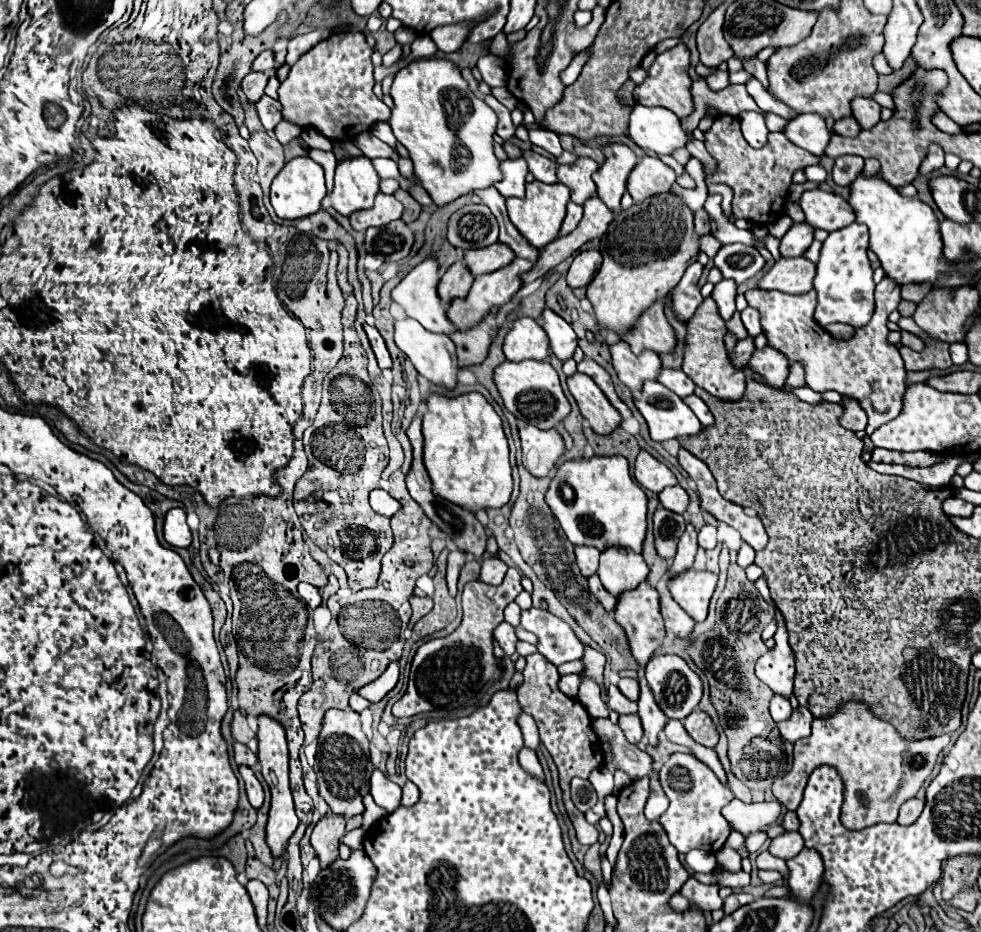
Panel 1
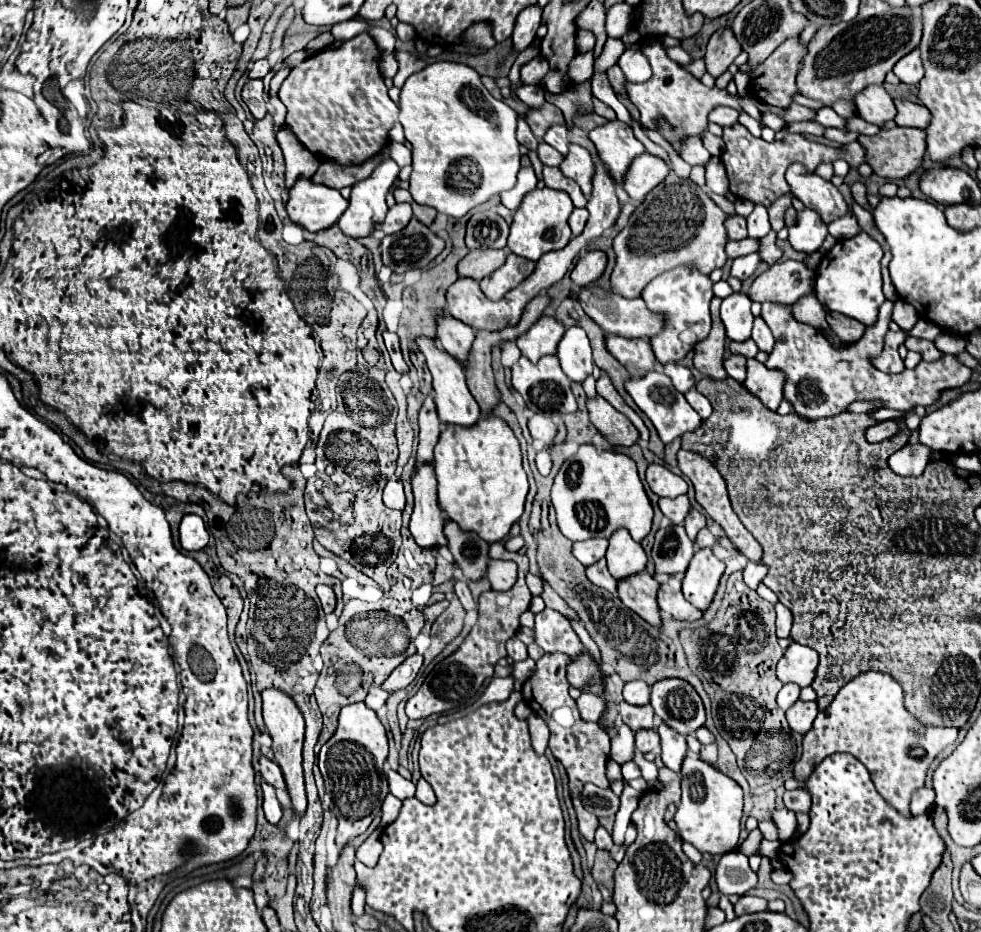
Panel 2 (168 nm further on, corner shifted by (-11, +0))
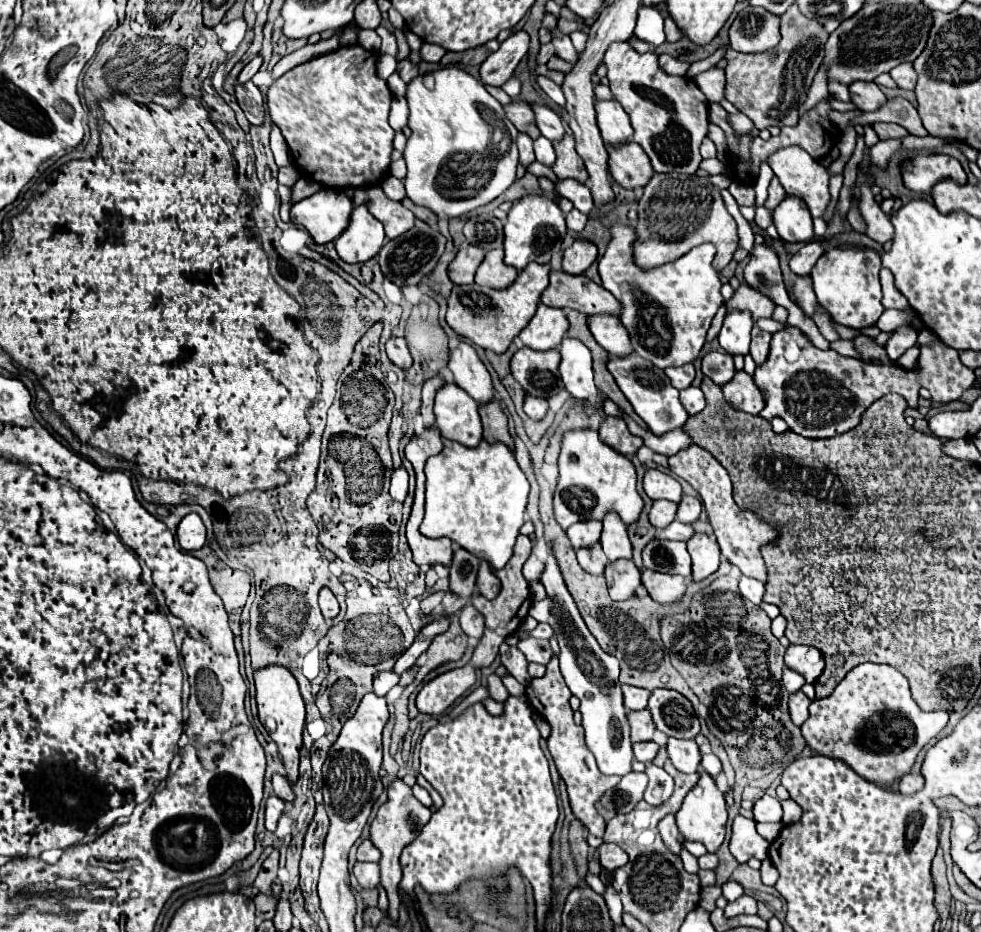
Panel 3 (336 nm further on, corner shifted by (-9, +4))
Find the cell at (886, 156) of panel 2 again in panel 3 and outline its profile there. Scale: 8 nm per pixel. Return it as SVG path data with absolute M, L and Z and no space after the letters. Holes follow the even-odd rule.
M878 122L878 124L874 124L874 130L878 132L880 140L884 140L884 138L906 138L906 136L910 136L910 134L906 132L906 128L898 126L898 124L884 124L884 122Z

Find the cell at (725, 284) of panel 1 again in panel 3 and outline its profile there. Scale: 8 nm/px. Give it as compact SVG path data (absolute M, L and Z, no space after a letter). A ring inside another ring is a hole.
M748 310L744 312L728 312L724 316L722 330L718 334L720 346L728 354L748 354L750 348L750 330L752 330L752 316Z

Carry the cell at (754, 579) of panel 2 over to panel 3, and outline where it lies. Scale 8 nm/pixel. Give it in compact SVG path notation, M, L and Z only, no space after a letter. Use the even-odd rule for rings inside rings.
M742 576L740 578L740 592L742 596L746 596L750 602L760 604L762 596L764 596L764 584L760 580L754 580L750 576Z

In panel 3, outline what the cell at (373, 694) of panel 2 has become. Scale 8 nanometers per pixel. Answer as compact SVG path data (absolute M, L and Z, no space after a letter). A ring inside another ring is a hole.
M392 670L390 672L378 672L376 676L374 676L374 694L376 696L386 696L386 692L392 688L392 686L396 686L398 684L398 674L394 674Z

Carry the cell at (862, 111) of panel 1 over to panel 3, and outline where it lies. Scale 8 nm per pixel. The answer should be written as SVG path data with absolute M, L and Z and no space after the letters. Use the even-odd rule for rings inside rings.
M876 82L850 84L850 98L852 98L852 104L862 112L876 112L888 102L886 94L880 90Z

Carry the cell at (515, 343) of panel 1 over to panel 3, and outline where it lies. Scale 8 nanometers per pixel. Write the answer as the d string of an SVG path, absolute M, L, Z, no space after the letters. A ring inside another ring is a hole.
M538 304L536 314L528 322L528 326L518 334L518 338L526 348L544 352L558 348L566 330L568 330L568 320L564 316L564 310Z

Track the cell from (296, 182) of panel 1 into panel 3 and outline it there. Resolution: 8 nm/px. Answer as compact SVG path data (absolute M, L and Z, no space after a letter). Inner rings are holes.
M334 188L320 190L290 208L290 218L294 224L304 226L314 242L324 244L342 234L352 212L352 200Z

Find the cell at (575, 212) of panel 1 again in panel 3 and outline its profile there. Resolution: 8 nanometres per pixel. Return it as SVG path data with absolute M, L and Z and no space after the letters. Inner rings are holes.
M572 208L572 212L566 214L566 224L568 224L568 228L572 232L582 232L582 228L586 226L586 220L588 218L580 210L576 210L576 208Z

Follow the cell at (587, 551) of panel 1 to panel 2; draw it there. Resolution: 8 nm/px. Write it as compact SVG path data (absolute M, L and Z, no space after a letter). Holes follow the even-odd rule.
M592 538L592 540L584 540L584 542L574 542L572 544L572 554L584 566L590 566L596 560L604 558L606 548L608 548L608 540L604 540L604 538Z

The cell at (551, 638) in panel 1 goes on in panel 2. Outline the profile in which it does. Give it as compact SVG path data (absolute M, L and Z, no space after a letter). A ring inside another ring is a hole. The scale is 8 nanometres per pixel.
M544 608L540 614L536 614L534 642L546 652L564 652L568 656L576 656L584 650L570 622L560 612L550 608Z

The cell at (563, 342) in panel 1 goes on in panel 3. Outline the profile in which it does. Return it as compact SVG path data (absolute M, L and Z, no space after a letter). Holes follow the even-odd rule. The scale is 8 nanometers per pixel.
M566 336L560 342L560 376L566 386L566 390L574 398L586 398L586 400L596 400L598 390L592 378L592 354L586 348L586 344L578 338Z

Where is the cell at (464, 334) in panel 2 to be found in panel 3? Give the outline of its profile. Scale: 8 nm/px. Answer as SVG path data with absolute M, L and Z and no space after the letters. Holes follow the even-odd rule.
M460 338L456 348L450 350L448 368L454 374L454 382L460 388L464 388L476 402L482 404L492 398L494 390L490 374L482 364L482 360L478 358L474 346L468 344L464 338Z

